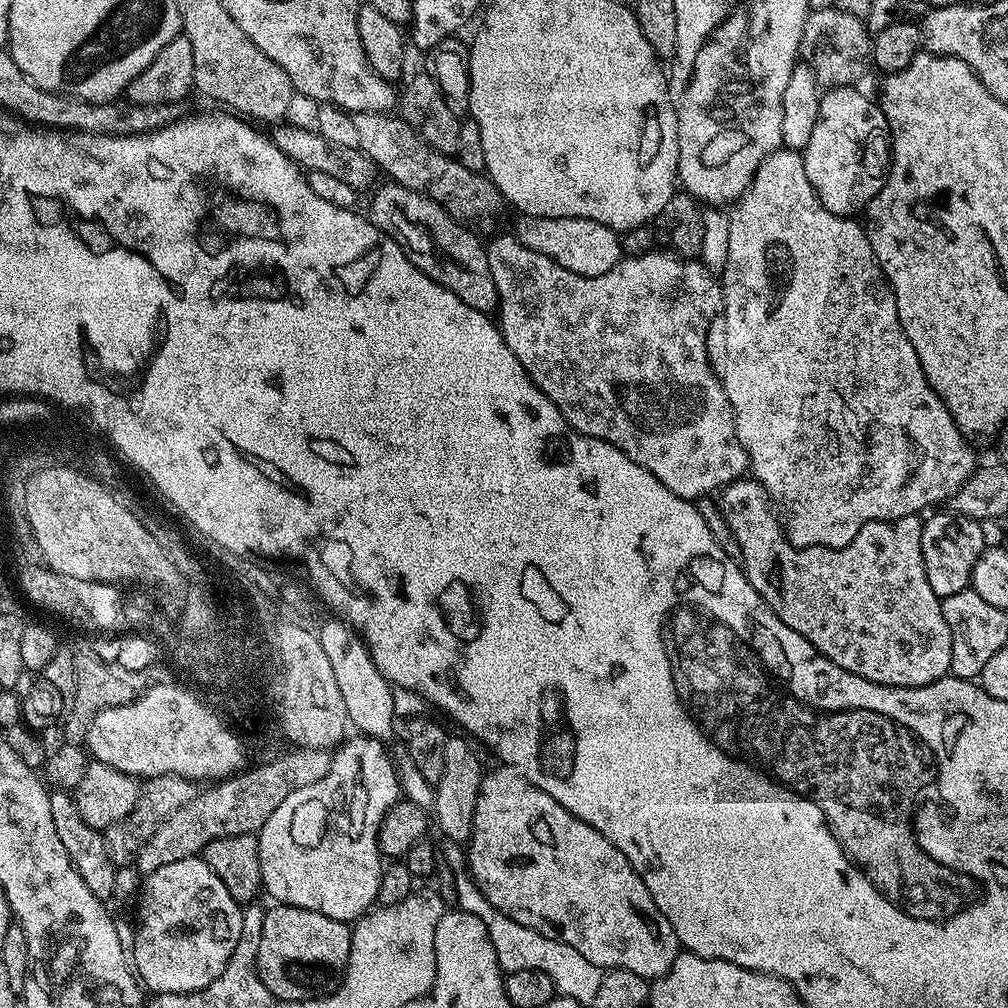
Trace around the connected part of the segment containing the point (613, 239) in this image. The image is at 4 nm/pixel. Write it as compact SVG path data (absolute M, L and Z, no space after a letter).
M517 215L514 235L530 250L546 254L558 266L574 270L574 274L597 276L606 274L622 258L621 237L610 226L590 218L546 218L545 216Z

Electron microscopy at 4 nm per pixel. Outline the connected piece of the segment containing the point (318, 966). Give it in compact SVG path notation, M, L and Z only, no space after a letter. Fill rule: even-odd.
M273 903L265 911L262 922L262 942L258 942L256 969L266 982L266 990L272 992L277 1001L316 1000L328 996L344 981L344 971L348 969L348 959L352 949L352 930L345 921L326 918L314 910L302 910L298 906Z

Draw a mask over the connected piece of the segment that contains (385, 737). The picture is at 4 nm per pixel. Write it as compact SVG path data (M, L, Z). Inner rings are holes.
M338 618L328 619L332 620L326 621L321 628L318 628L317 636L322 642L326 658L330 660L330 666L333 667L334 678L337 679L338 690L342 693L349 723L363 735L372 736L376 740L385 742L391 741L396 708L393 687L374 666L368 645L361 639L359 633Z

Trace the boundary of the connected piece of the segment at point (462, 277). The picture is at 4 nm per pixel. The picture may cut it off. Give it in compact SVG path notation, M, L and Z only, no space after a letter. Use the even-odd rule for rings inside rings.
M395 182L382 184L371 193L372 223L386 226L387 231L395 237L407 254L408 261L418 270L422 270L422 274L426 274L434 282L453 292L458 299L466 302L466 306L477 308L479 312L485 314L495 313L500 299L496 293L494 278L490 274L485 241L483 239L480 241L476 237L479 235L473 229L450 218L448 211L429 196L411 192Z

